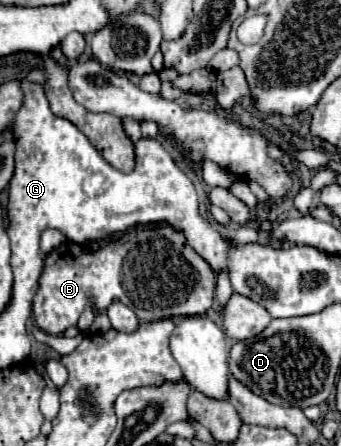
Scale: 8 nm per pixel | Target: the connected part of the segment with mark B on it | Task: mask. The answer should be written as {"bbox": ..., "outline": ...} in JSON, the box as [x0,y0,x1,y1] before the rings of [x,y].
{"bbox":[33,226,217,334],"outline":[[[173,226],[131,228],[119,240],[107,242],[93,252],[79,248],[77,254],[73,254],[73,250],[75,246],[71,244],[65,252],[53,250],[45,256],[43,272],[33,298],[33,318],[35,324],[47,334],[63,334],[67,328],[75,326],[89,304],[93,304],[93,310],[105,312],[113,300],[119,300],[143,322],[171,316],[201,316],[213,304],[217,272],[187,244],[185,234]]]}

